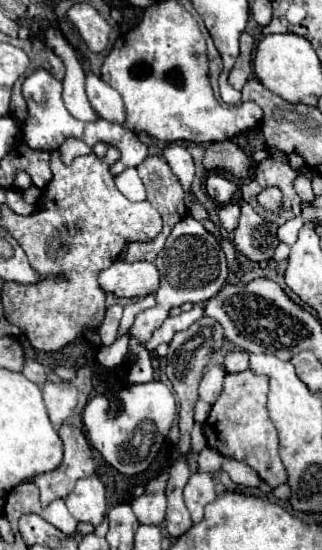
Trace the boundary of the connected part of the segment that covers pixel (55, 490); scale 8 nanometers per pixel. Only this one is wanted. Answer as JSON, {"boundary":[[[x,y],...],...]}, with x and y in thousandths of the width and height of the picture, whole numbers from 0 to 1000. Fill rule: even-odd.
{"boundary":[[[196,771],[183,778],[183,793],[202,807],[202,833],[189,847],[109,865],[109,880],[127,891],[127,920],[146,920],[177,905],[208,905],[245,869],[283,865],[295,858],[283,811],[258,782]]]}

